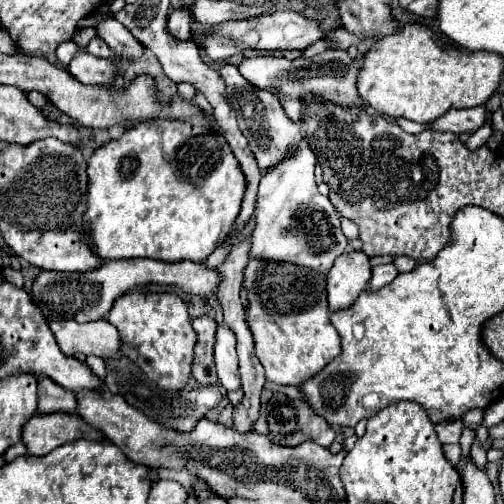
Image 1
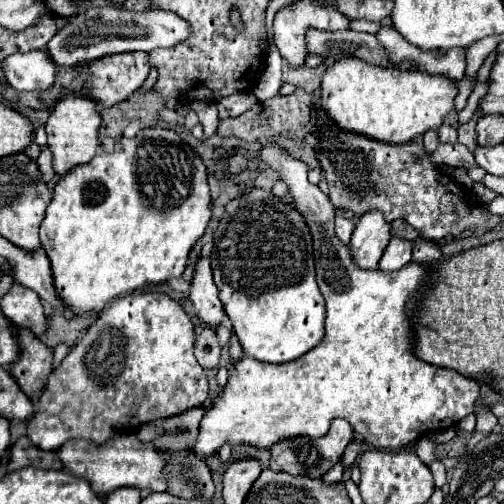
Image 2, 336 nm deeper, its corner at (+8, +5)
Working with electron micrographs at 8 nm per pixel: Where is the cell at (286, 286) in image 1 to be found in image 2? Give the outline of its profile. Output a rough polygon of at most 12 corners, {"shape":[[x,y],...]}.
{"shape":[[282,198],[226,206],[212,272],[248,356],[324,338],[312,238]]}

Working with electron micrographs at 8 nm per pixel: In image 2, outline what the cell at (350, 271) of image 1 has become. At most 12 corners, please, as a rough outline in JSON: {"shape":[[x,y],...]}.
{"shape":[[380,210],[358,220],[348,244],[354,264],[378,270],[390,242]]}

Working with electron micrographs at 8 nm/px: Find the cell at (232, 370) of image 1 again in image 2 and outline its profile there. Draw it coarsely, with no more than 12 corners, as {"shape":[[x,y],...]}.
{"shape":[[208,258],[196,264],[190,302],[212,330],[224,320]]}

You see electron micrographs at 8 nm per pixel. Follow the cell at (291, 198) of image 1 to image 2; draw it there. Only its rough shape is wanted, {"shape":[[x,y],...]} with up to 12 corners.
{"shape":[[336,216],[336,236],[348,244],[354,222]]}

